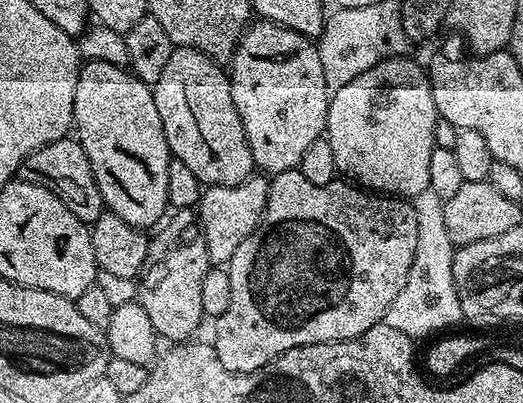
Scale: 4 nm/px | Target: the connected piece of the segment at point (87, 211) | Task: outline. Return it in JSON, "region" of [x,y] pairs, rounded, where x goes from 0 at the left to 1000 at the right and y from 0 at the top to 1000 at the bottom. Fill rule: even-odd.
{"region":[[[124,340],[57,380],[46,397],[42,442],[50,454],[71,454],[80,469],[96,469],[149,538],[170,558],[187,548],[187,538],[203,519],[195,469],[187,469],[187,449],[180,449],[180,419],[172,419],[172,390],[164,390],[164,370],[157,370],[153,347]]]}

